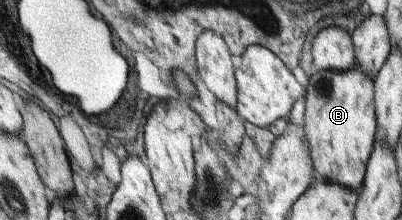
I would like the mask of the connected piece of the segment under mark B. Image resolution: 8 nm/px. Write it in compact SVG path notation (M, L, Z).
M357 66L344 71L317 70L308 78L304 90L304 121L300 125L305 130L314 175L322 175L326 182L338 186L359 190L376 140L373 78L360 72Z

